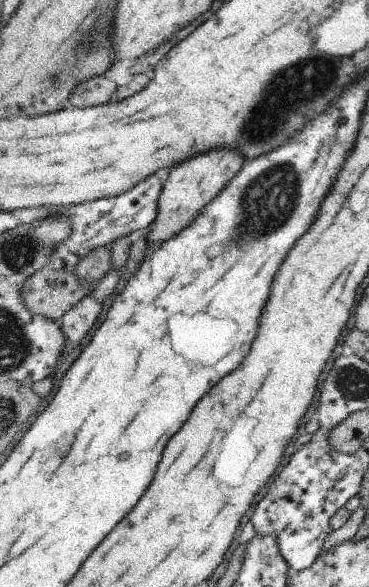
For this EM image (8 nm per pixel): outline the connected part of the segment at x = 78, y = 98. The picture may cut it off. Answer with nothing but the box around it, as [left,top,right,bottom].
[70,77,119,109]

